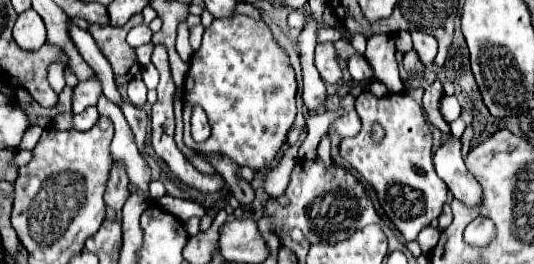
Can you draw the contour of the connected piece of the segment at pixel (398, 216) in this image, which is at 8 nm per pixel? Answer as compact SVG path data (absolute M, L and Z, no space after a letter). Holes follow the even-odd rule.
M363 92L355 100L355 110L361 118L361 132L341 140L339 154L343 164L357 172L361 182L373 186L387 218L403 234L405 242L413 242L421 228L429 226L431 220L441 214L447 200L447 186L431 164L431 128L425 122L421 106L407 92L387 94L383 98ZM371 124L383 126L385 136L381 140L371 138Z

